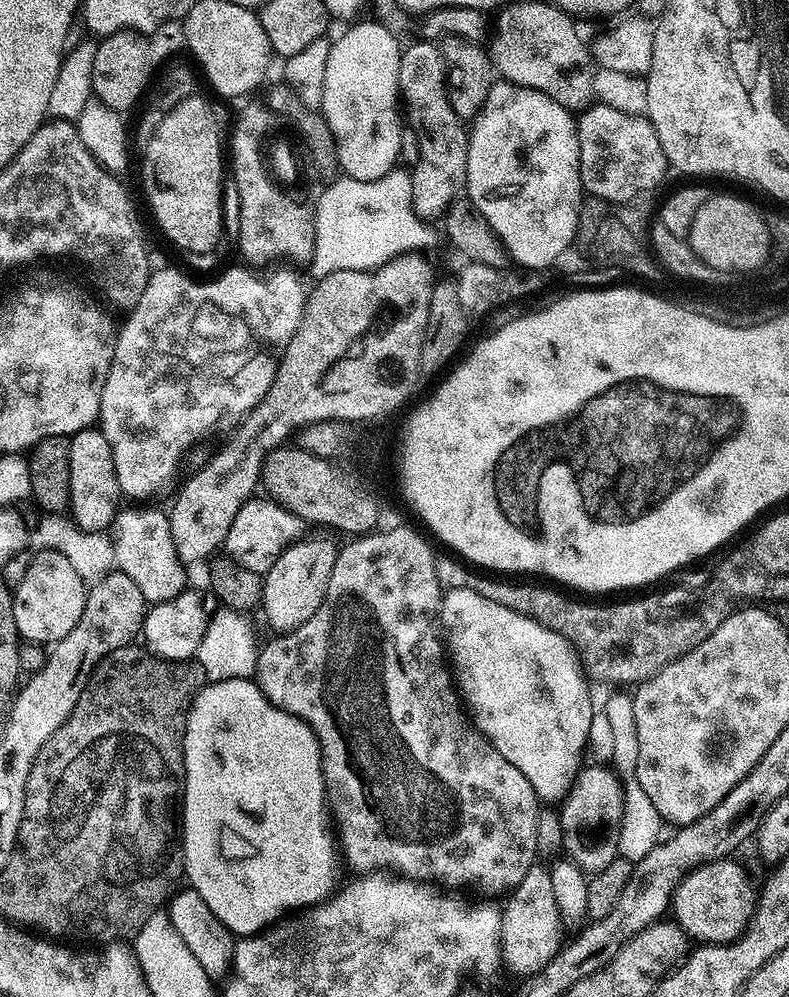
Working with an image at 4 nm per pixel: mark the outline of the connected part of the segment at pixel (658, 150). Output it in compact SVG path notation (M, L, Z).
M593 103L579 113L576 126L580 151L580 186L589 196L605 202L634 198L639 192L652 192L670 172L654 126L647 115L635 116Z

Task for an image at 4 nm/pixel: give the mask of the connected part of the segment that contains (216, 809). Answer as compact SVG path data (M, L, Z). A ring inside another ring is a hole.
M251 679L205 683L203 690L194 698L191 710L188 711L188 725L184 731L184 814L182 817L182 831L184 834L184 876L186 877L187 883L195 892L202 894L202 902L206 902L206 906L210 906L210 910L214 910L217 918L237 937L254 936L257 932L263 932L264 929L272 927L273 924L285 919L285 917L295 913L297 910L307 910L317 904L323 904L337 891L338 885L336 886L336 879L340 876L340 864L336 861L338 836L334 831L333 817L330 815L330 797L328 795L328 786L324 780L324 756L320 753L318 738L306 721L299 720L297 716L290 714L286 710L274 707L262 694L259 684L253 682Z

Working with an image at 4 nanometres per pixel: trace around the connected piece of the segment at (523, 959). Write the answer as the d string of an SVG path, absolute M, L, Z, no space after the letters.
M543 863L533 864L530 870L507 893L508 901L502 904L500 914L500 949L505 965L531 974L540 972L560 952L560 945L565 943L564 927L566 921L554 898L554 885L550 882L548 868Z

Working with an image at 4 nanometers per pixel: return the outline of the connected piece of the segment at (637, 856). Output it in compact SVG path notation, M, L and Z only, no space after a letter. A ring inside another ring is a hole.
M622 690L610 695L602 704L602 711L611 725L611 733L613 733L613 751L611 758L611 765L613 771L620 777L623 786L623 814L622 822L619 828L619 850L617 855L623 859L635 864L641 861L653 849L653 846L659 843L660 827L662 821L658 810L655 809L654 804L647 797L646 792L642 790L641 783L638 782L636 776L637 762L638 762L638 732L634 719L633 700L629 693Z

